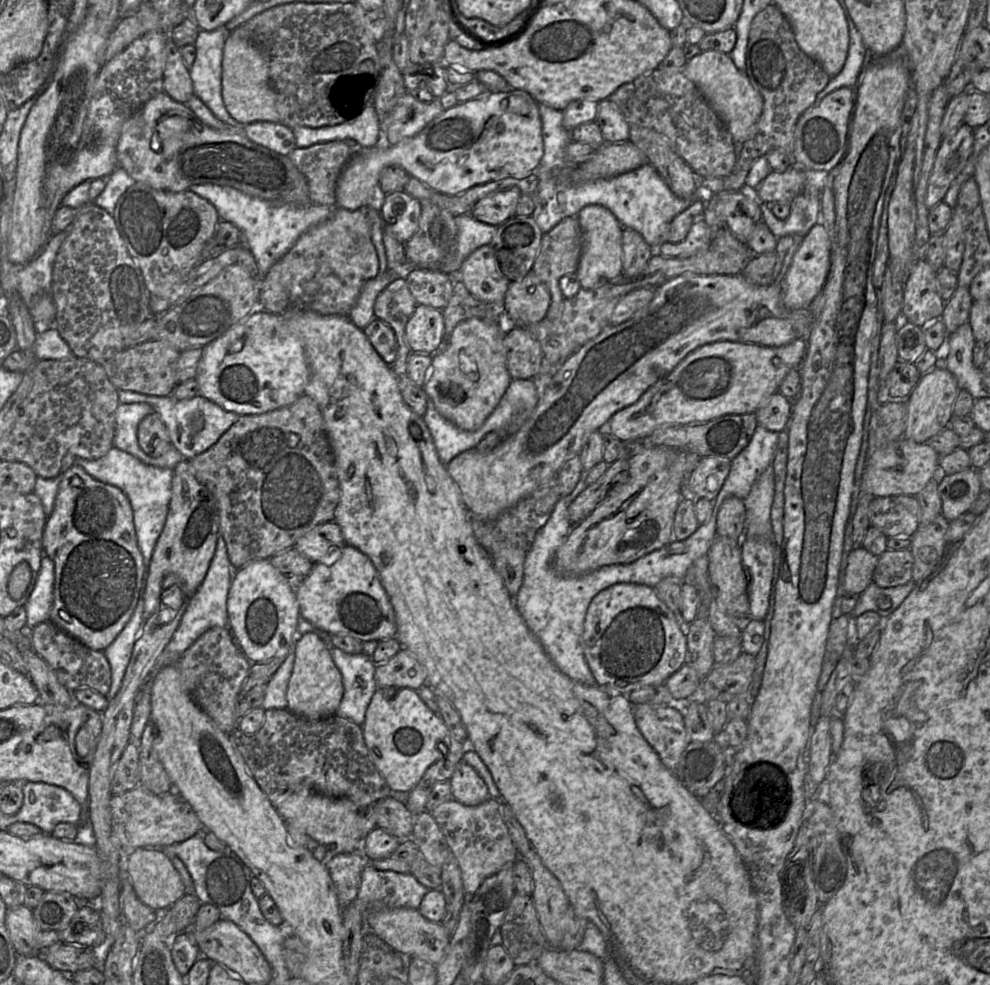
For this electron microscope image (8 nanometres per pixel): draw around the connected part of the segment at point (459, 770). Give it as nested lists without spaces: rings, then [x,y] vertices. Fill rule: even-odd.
[[[463,760],[457,764],[449,781],[452,797],[461,804],[475,806],[490,798],[483,778]]]

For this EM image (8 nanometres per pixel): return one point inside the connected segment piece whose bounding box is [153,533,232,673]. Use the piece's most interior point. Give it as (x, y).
(207, 608)

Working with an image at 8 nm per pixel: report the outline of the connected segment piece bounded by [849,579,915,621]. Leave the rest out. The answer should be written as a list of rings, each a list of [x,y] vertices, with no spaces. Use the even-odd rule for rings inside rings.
[[[873,581],[859,595],[858,602],[849,616],[857,618],[867,611],[877,612],[882,620],[887,619],[910,595],[915,588],[915,583],[908,583],[891,588],[882,588]]]

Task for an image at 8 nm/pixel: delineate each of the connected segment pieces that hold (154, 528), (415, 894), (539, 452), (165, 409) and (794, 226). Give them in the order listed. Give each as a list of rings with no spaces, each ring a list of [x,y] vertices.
[[[114,446],[97,460],[75,458],[73,465],[81,466],[89,475],[101,482],[118,487],[128,497],[133,510],[137,543],[139,542],[143,563],[145,564],[141,583],[144,593],[149,572],[147,564],[150,564],[154,547],[164,528],[169,510],[173,470],[147,465],[132,454]]]
[[[367,865],[361,872],[354,904],[360,910],[363,924],[368,924],[372,912],[399,907],[418,909],[429,890],[411,873],[381,871]]]
[[[687,273],[677,276],[656,287],[651,302],[638,310],[631,318],[621,324],[605,327],[595,338],[588,341],[583,347],[579,348],[576,353],[569,356],[562,364],[560,364],[556,368],[552,381],[546,389],[543,397],[540,398],[535,410],[516,432],[507,436],[489,452],[479,452],[476,448],[462,452],[448,463],[446,466],[447,471],[458,485],[463,502],[471,516],[481,520],[494,520],[502,512],[513,507],[534,491],[539,490],[551,482],[556,477],[561,466],[568,459],[575,455],[579,455],[584,443],[592,432],[599,430],[601,426],[606,425],[617,411],[636,403],[651,386],[668,375],[686,356],[696,349],[718,341],[748,343],[765,347],[780,347],[796,339],[806,338],[812,325],[813,314],[810,308],[789,310],[785,307],[782,300],[782,281],[781,283],[773,282],[766,286],[760,286],[747,281],[741,274],[696,275],[694,273]]]
[[[119,390],[118,399],[121,403],[149,404],[164,422],[172,444],[183,455],[184,459],[188,460],[214,445],[239,417],[237,413],[226,411],[220,405],[201,394],[190,399],[179,400],[172,395],[154,396],[134,391]]]
[[[811,177],[807,187],[790,203],[790,213],[786,219],[778,219],[766,203],[760,203],[762,222],[777,239],[786,235],[805,236],[820,217],[821,192],[822,179]]]

